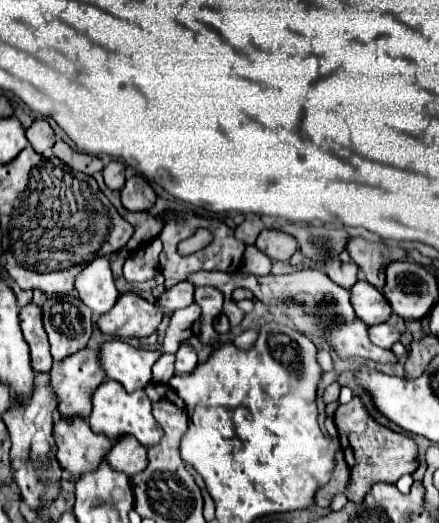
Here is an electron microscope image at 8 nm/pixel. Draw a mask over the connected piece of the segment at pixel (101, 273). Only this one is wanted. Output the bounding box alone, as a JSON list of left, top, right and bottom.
[74,258,118,314]

